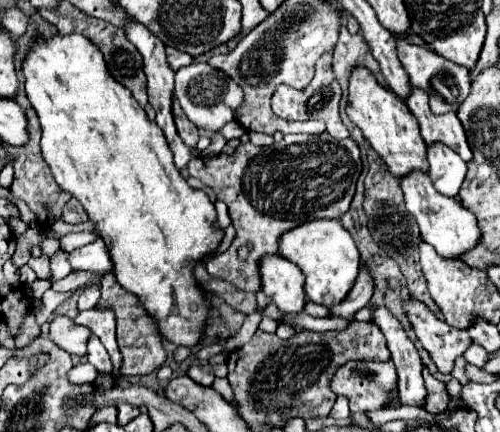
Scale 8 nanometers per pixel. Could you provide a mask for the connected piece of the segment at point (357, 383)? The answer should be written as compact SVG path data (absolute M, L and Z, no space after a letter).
M348 361L332 377L330 389L350 401L350 411L376 411L382 409L392 393L398 391L398 375L392 361Z

